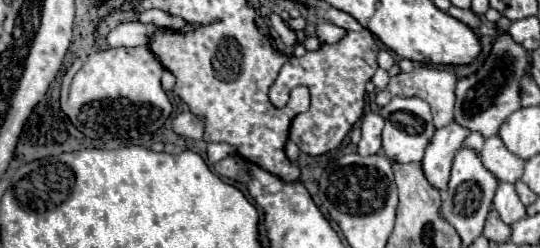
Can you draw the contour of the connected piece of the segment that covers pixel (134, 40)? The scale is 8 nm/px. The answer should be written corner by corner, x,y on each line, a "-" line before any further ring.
121,23
117,25
109,35
107,35
107,43
111,47
139,47
139,45
147,45
151,41
151,37
159,31
159,25
153,23

